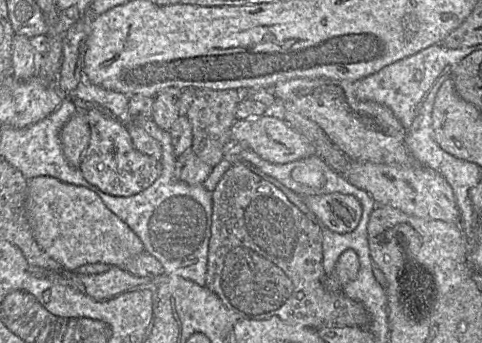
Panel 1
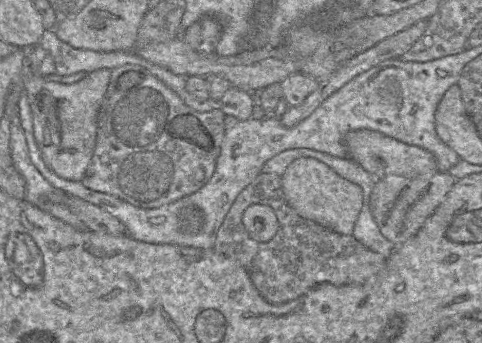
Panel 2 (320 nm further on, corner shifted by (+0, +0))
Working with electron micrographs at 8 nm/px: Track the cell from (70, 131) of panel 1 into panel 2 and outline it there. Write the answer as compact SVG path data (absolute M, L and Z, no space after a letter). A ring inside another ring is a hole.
M101 68L73 84L30 75L24 83L33 121L34 138L46 166L59 177L81 181L90 165L97 138L97 116L110 81L111 70Z

